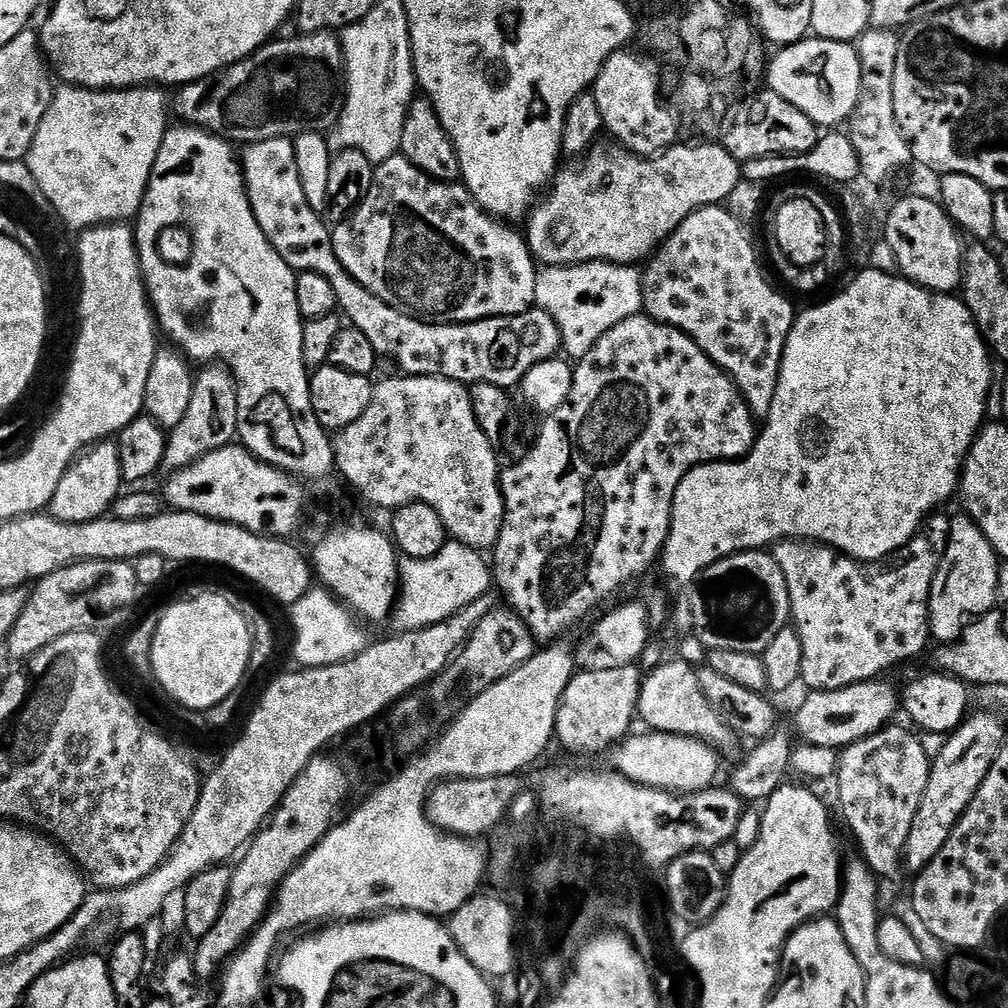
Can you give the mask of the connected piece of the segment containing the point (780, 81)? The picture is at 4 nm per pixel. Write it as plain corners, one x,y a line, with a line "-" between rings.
805,38
777,52
780,53
768,64
770,91
786,98
790,106
798,106
821,129
832,130
843,125
858,101
862,68
857,49
842,40

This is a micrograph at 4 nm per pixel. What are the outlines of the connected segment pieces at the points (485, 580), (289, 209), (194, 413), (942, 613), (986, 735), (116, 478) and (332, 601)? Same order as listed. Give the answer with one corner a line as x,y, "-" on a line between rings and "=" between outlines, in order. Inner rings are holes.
449,542
434,554
434,558
421,560
399,561
400,578
398,581
398,595
394,609
396,628
401,632
413,632
419,628
429,628
470,606
478,598
489,595
494,584
494,572
483,560
477,549
=
267,140
247,145
242,152
244,185
262,226
262,234
278,250
278,254
297,273
322,274
336,295
339,311
351,327
362,330
370,338
377,357
393,360
401,373
410,376
441,376
471,386
490,382
499,388
515,389
535,364
546,362
561,351
560,331
550,314
531,307
517,316
495,316
472,324
429,324
394,310
382,298
370,294
338,262
332,249
329,225
315,212
302,194
302,178
298,178
298,162
294,162
292,140
=
204,366
199,371
194,376
196,385
186,415
166,436
168,445
164,451
162,468
168,474
198,462
208,452
229,447
238,436
238,394
232,373
223,366
=
966,514
951,517
950,538
940,556
940,565
928,595
928,630
933,641
951,644
959,640
974,620
998,604
998,574
1001,559
982,530
=
980,712
964,719
945,739
942,750
935,753
930,778
926,782
926,794
922,794
922,806
918,806
914,826
910,826
910,838
906,838
904,866
909,873
918,874
930,866
938,850
946,846
946,838
954,834
954,826
958,826
962,814
970,802
974,802
974,794
978,794
978,786
982,786
986,774
990,774
990,766
994,766
994,758
998,758
998,750
1002,750
1005,738
999,714
=
112,442
94,444
91,448
85,448
66,470
66,474
62,474
62,482
58,482
58,490
54,490
50,514
58,522
70,522
71,524
107,517
113,502
121,496
120,484
124,483
116,444
=
313,586
296,604
291,605
292,628
296,631
296,641
292,652
297,665
305,668
325,668
343,660
349,660
368,647
369,637
364,637
361,621
345,608
327,588

